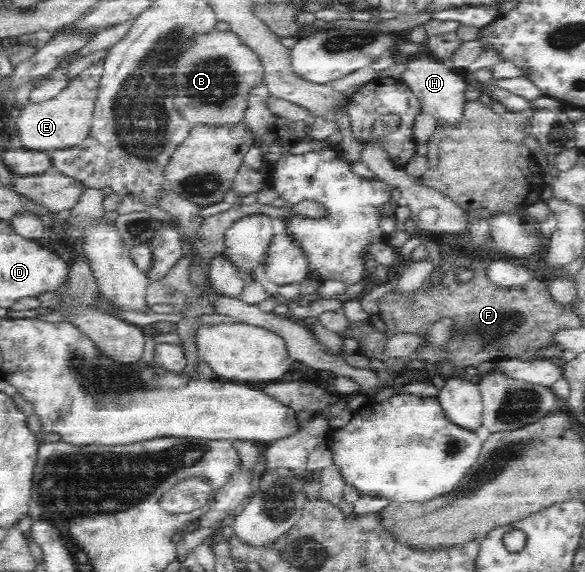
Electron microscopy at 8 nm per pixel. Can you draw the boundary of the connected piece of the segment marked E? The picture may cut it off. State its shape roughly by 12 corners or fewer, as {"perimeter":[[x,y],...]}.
{"perimeter":[[104,59],[16,120],[31,152],[71,149],[89,137]]}

